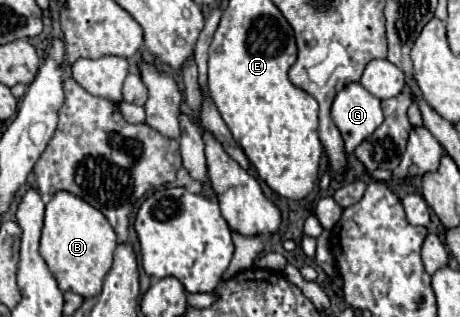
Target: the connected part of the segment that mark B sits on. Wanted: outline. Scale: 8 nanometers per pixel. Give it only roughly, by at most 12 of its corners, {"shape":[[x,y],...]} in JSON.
{"shape":[[74,193],[46,203],[40,255],[62,291],[96,297],[116,233]]}

